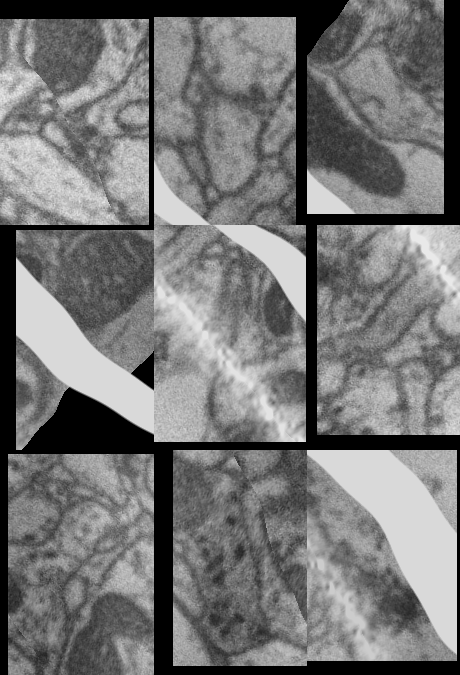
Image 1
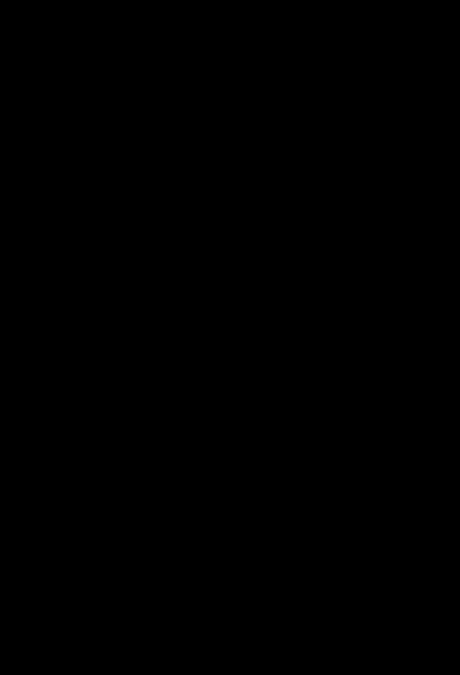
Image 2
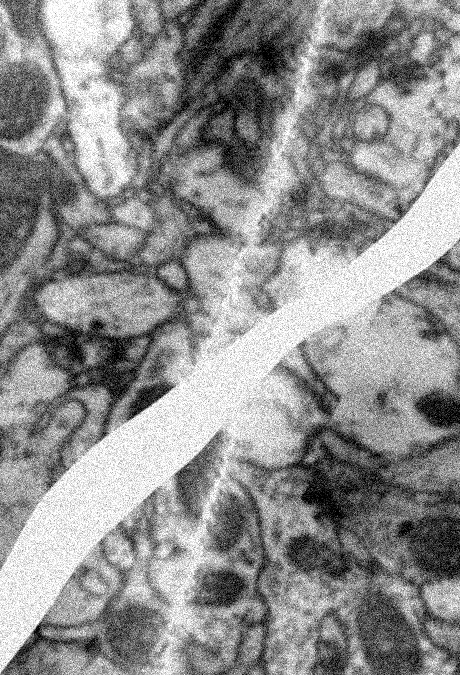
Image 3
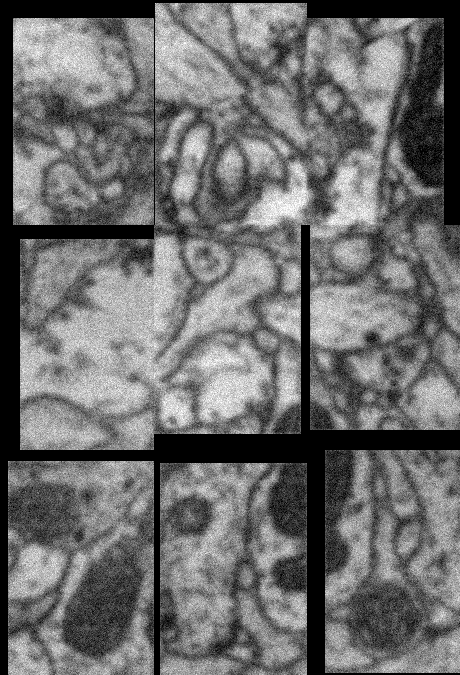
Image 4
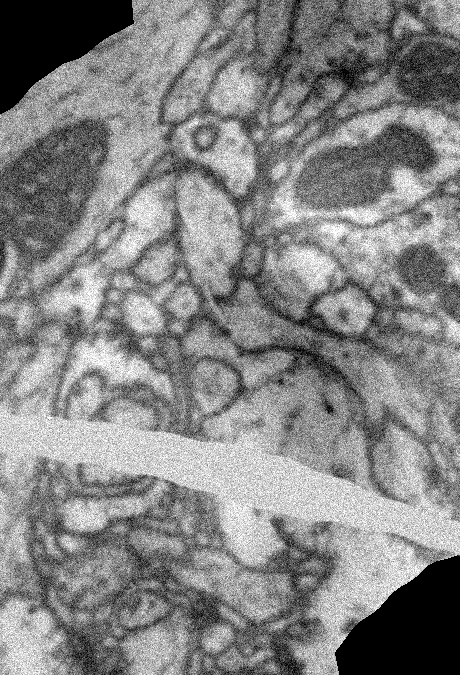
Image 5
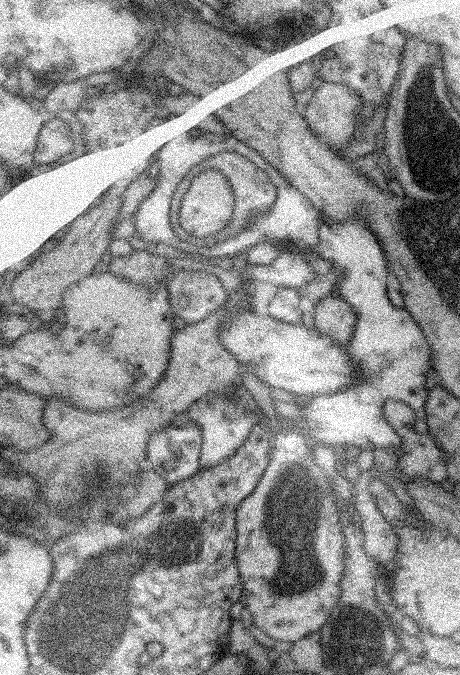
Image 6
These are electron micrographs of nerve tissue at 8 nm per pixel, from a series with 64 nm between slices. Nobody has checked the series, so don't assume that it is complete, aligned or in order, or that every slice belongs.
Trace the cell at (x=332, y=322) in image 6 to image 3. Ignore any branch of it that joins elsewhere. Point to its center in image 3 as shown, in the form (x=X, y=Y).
(x=118, y=241)

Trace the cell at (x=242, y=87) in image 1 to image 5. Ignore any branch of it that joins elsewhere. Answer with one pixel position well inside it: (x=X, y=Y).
(x=293, y=275)

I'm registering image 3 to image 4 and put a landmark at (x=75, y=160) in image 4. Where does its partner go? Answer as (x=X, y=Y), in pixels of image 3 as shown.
(x=358, y=105)

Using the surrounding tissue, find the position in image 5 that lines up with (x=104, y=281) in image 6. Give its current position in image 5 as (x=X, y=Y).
(x=229, y=529)

